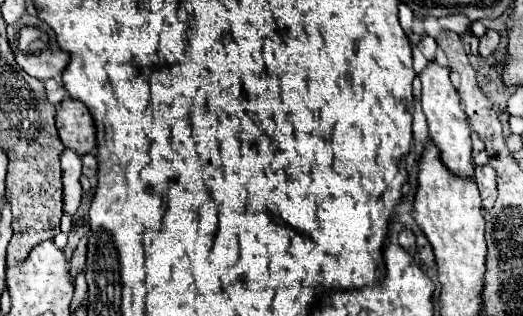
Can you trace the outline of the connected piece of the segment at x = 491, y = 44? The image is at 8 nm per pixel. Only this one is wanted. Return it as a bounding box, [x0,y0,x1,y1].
[480,30,498,56]

